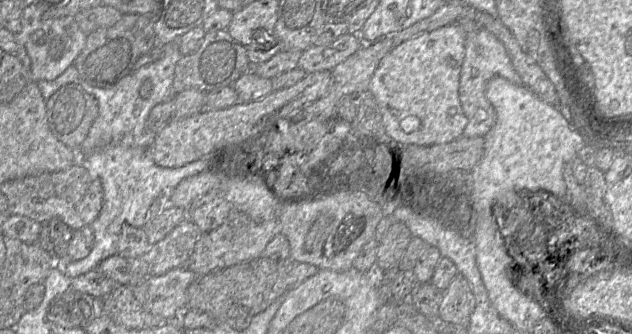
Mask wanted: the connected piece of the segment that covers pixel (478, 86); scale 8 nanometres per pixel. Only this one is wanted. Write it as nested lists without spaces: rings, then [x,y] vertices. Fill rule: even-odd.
[[[478,27],[466,36],[465,57],[460,72],[459,99],[468,120],[462,136],[484,137],[493,127],[496,113],[486,97],[486,86],[494,77],[502,77],[515,85],[523,85],[503,44],[490,31]]]

